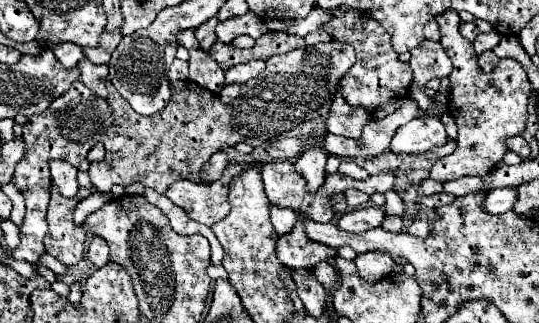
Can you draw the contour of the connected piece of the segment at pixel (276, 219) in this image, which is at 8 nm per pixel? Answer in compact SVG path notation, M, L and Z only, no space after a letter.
M270 207L270 221L274 225L274 229L278 233L286 233L294 227L296 219L294 219L294 211L286 211L286 209L278 209L278 207Z

